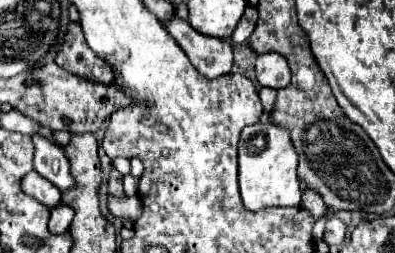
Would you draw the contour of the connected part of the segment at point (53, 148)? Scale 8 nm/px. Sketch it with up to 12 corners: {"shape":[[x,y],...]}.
{"shape":[[34,134],[34,170],[60,192],[76,188],[64,150]]}

